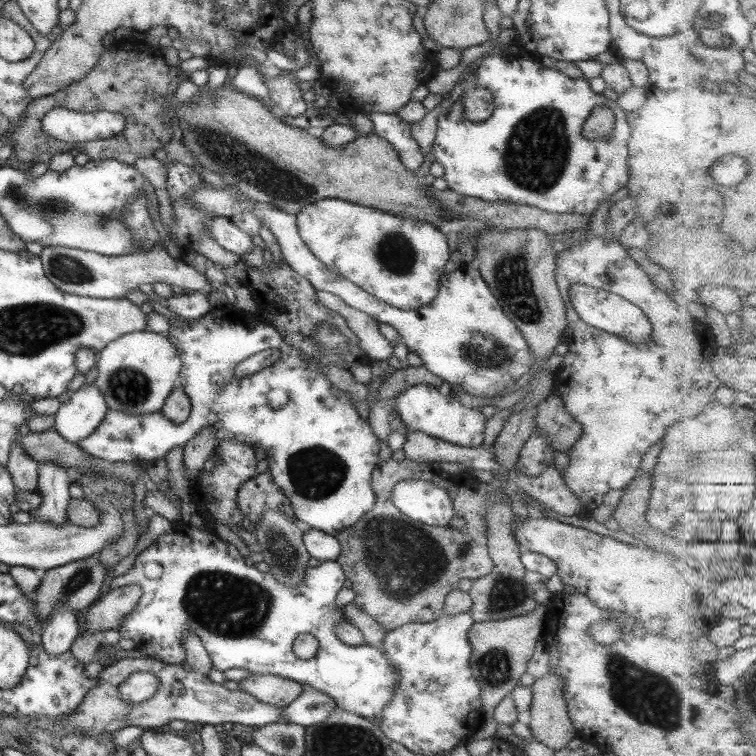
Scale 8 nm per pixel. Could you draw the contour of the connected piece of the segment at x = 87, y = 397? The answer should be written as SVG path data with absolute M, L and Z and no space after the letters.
M93 383L84 384L59 405L53 415L53 430L67 442L76 444L76 440L93 432L107 409L101 391Z

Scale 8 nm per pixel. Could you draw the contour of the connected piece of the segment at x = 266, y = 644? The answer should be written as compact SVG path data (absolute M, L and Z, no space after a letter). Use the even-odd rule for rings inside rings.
M186 524L181 526L181 530L183 532L157 536L153 544L135 556L131 568L125 574L109 579L105 591L125 585L139 585L142 590L133 610L119 623L117 632L120 638L130 638L135 649L141 649L148 655L151 654L151 658L174 665L184 662L183 638L193 634L208 652L212 667L219 672L237 667L247 670L251 675L270 674L298 682L304 687L313 687L332 698L339 709L358 714L371 724L379 726L381 711L390 701L400 676L381 648L365 644L347 646L335 638L333 627L342 619L335 597L346 579L335 561L307 568L304 580L297 586L283 586L273 578L274 574L270 570L256 570L255 565L241 557L234 546L213 536L212 530L189 530ZM302 633L313 636L318 642L313 658L300 659L292 651L295 637Z

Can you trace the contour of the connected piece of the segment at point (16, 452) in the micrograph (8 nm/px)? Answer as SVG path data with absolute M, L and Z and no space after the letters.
M12 441L5 465L17 493L36 492L38 462L27 456L19 443Z

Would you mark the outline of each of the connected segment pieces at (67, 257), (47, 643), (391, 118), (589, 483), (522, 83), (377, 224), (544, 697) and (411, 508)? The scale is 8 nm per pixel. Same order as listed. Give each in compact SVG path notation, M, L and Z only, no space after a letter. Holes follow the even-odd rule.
M46 246L38 254L44 275L51 284L64 294L87 296L89 298L119 299L127 292L138 288L140 284L165 282L169 286L178 286L187 292L215 291L209 287L209 282L203 274L198 273L181 260L172 259L165 248L154 246L151 250L141 253L131 253L117 256L99 255L86 250L64 246Z
M60 606L47 623L41 625L39 641L50 656L59 656L69 651L71 643L78 638L77 620L72 612Z
M365 113L371 120L372 131L380 136L393 148L395 154L407 170L415 171L423 163L423 156L415 140L411 140L410 124L401 120L397 115L385 113Z
M586 225L571 233L577 243L563 252L556 253L555 257L554 279L566 308L567 321L561 342L565 343L568 349L563 355L562 366L552 374L555 385L551 396L559 397L564 402L566 411L582 426L579 440L565 452L570 459L562 479L563 484L591 511L602 504L603 496L608 491L623 489L631 482L638 472L641 455L649 446L661 440L667 428L677 420L689 418L691 421L693 416L698 418L705 412L713 403L715 390L725 382L718 373L719 339L704 333L698 321L696 303L682 303L665 295L609 232L593 236ZM575 283L612 292L639 307L652 326L649 346L633 348L622 338L585 324L569 302L569 287Z
M488 53L477 60L477 70L475 70L475 85L489 90L492 95L492 103L494 110L492 115L483 122L469 122L462 116L462 102L457 99L445 112L439 113L436 118L436 131L431 146L431 153L437 163L439 163L444 170L443 180L446 180L447 189L462 194L464 197L473 197L488 203L498 204L512 204L525 205L535 207L536 209L547 211L548 213L569 213L575 216L577 213L588 215L593 214L597 210L597 205L605 202L609 197L614 196L614 193L622 193L624 186L628 181L628 166L627 166L627 139L631 134L631 127L626 121L626 114L622 111L616 101L605 99L600 94L596 94L590 89L587 80L583 78L571 79L563 75L556 69L549 69L543 66L538 66L536 62L531 59L525 60L520 56L510 56L504 54ZM593 107L609 107L614 114L614 127L610 132L610 136L606 140L587 140L581 134L581 127L585 119L589 116Z
M323 198L303 206L296 214L296 227L301 240L321 264L375 299L399 310L413 310L431 303L440 287L439 277L445 271L443 266L449 260L446 234L435 225L414 218L396 217L343 199Z
M547 672L535 679L530 687L532 701L528 727L535 741L552 751L565 748L577 734L568 717L562 678Z
M415 478L399 486L395 502L403 516L426 526L446 526L454 514L452 497L445 490Z

